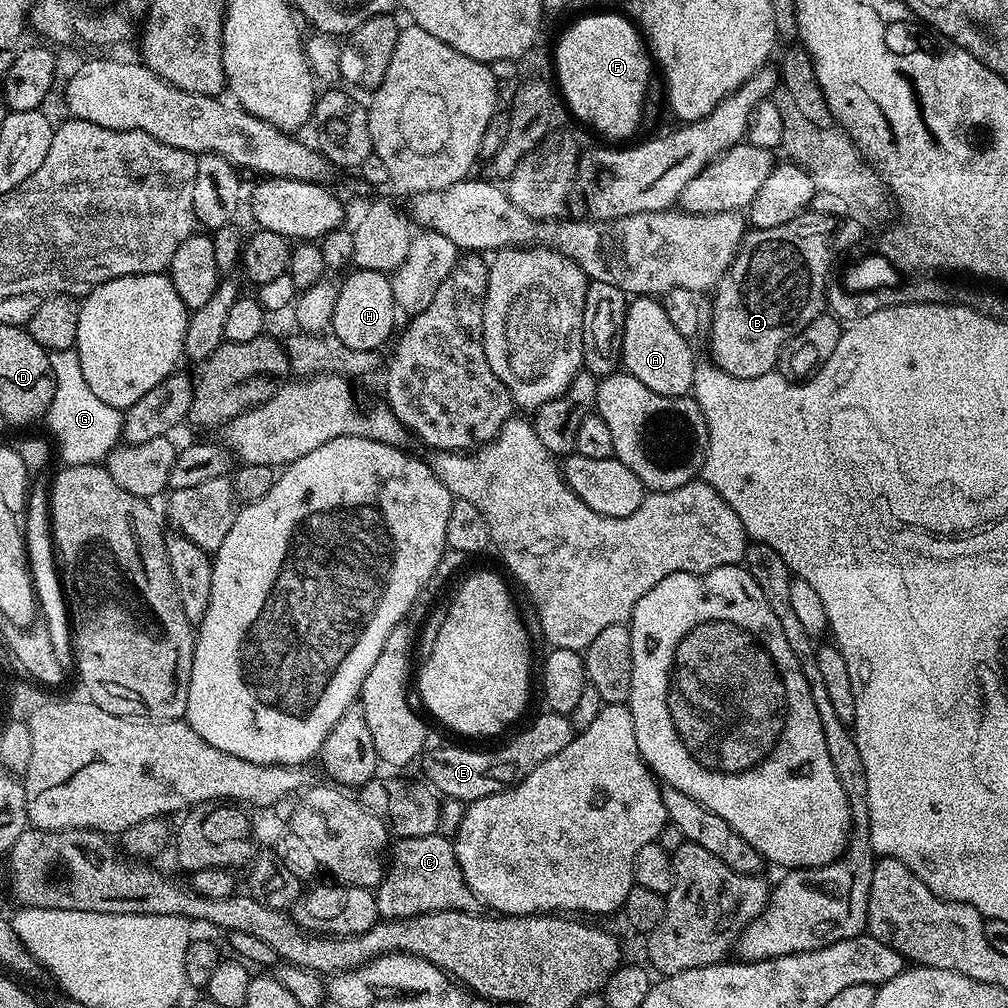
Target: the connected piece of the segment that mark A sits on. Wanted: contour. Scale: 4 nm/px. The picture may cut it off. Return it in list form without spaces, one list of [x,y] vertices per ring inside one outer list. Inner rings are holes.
[[[637,296],[627,305],[623,331],[619,335],[619,359],[623,371],[629,372],[642,386],[650,386],[663,396],[687,396],[692,391],[693,373],[698,360],[692,357],[689,337],[674,328],[659,299]]]

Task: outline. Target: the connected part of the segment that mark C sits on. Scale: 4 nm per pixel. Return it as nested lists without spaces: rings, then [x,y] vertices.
[[[437,834],[423,836],[422,838],[397,839],[390,848],[390,863],[384,873],[384,879],[380,881],[380,887],[375,889],[376,901],[381,917],[385,920],[405,920],[431,912],[476,912],[478,901],[466,878],[462,878],[462,870],[458,866],[456,851],[452,840],[447,835]]]

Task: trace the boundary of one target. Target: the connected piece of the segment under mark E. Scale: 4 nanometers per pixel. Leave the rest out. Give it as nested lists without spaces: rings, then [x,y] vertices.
[[[541,711],[542,714],[525,732],[520,732],[509,744],[501,746],[497,752],[479,752],[476,748],[436,748],[425,751],[423,779],[441,797],[450,800],[471,802],[498,794],[507,788],[513,788],[530,770],[542,766],[546,758],[554,758],[558,750],[570,746],[574,729],[571,719],[563,712]]]

